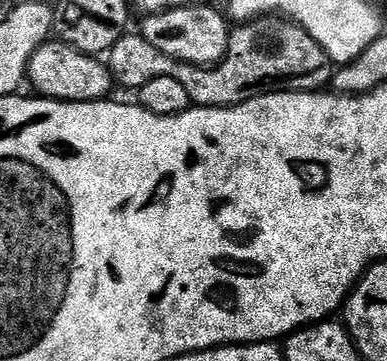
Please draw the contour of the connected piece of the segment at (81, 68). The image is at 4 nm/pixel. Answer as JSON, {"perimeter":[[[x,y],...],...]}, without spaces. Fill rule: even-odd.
{"perimeter":[[[57,38],[47,40],[32,54],[28,69],[28,84],[31,84],[38,91],[35,93],[39,97],[48,100],[66,100],[69,104],[83,104],[84,102],[96,102],[97,100],[107,99],[113,93],[110,91],[115,91],[116,88],[113,74],[110,73],[109,67],[99,57],[84,54],[72,46],[63,44]]]}

